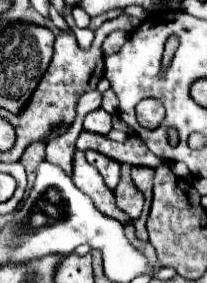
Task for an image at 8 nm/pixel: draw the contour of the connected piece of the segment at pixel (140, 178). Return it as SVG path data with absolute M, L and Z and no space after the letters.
M139 166L139 168L133 168L131 170L133 184L137 186L139 192L145 194L147 200L153 196L151 194L151 190L153 190L153 174L155 174L155 170L153 168L145 168L145 166Z

